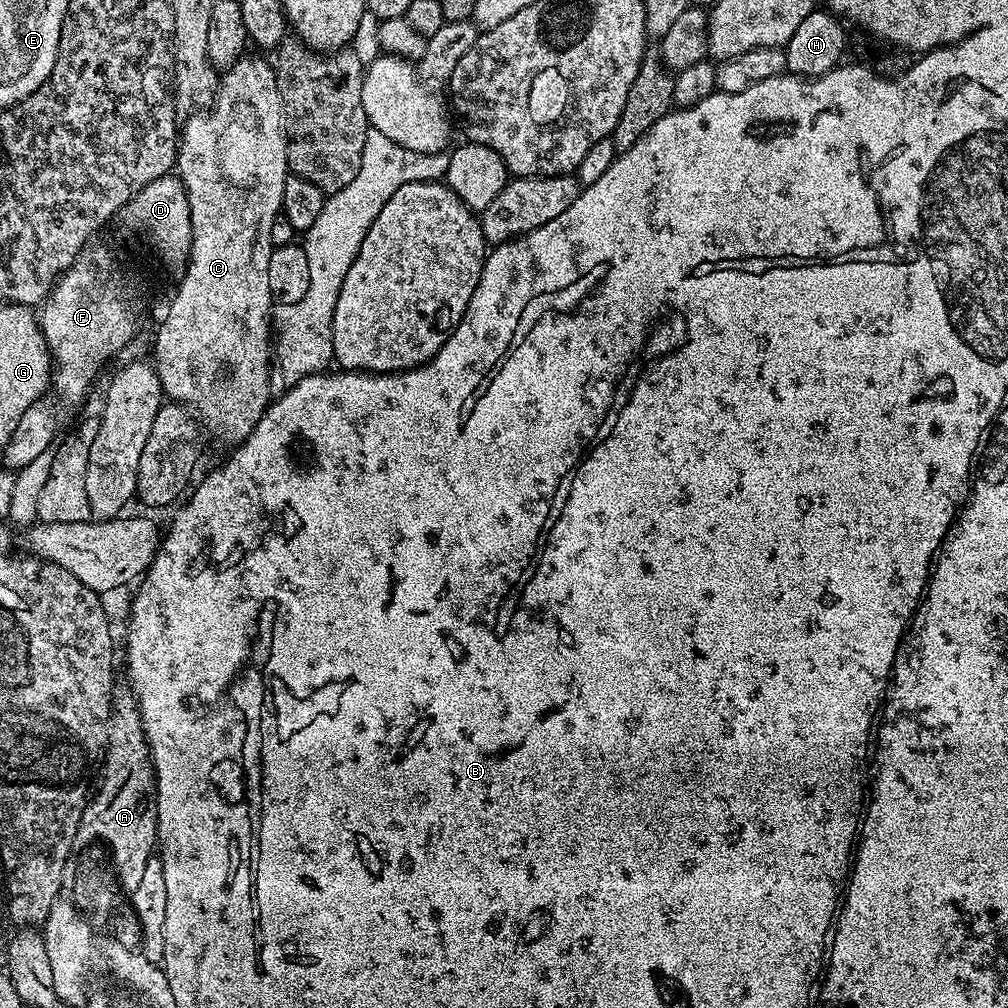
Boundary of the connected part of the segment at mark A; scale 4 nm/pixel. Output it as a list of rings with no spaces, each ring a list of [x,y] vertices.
[[[124,690],[112,701],[112,719],[108,721],[108,747],[102,757],[102,771],[84,806],[76,839],[81,845],[97,840],[108,847],[115,879],[120,881],[121,888],[128,894],[140,885],[146,862],[150,862],[157,851],[156,772],[152,769],[152,755],[148,753],[144,724],[140,721],[140,707],[131,691]]]

